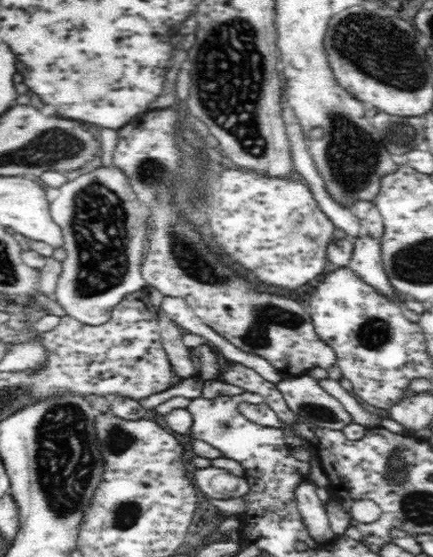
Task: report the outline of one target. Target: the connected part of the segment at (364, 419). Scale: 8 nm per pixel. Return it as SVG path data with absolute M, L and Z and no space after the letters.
M329 377L318 380L320 385L334 396L342 406L351 415L355 424L362 425L367 429L380 426L381 417L367 411L355 397L351 397L350 393L341 387L338 380L332 380Z

